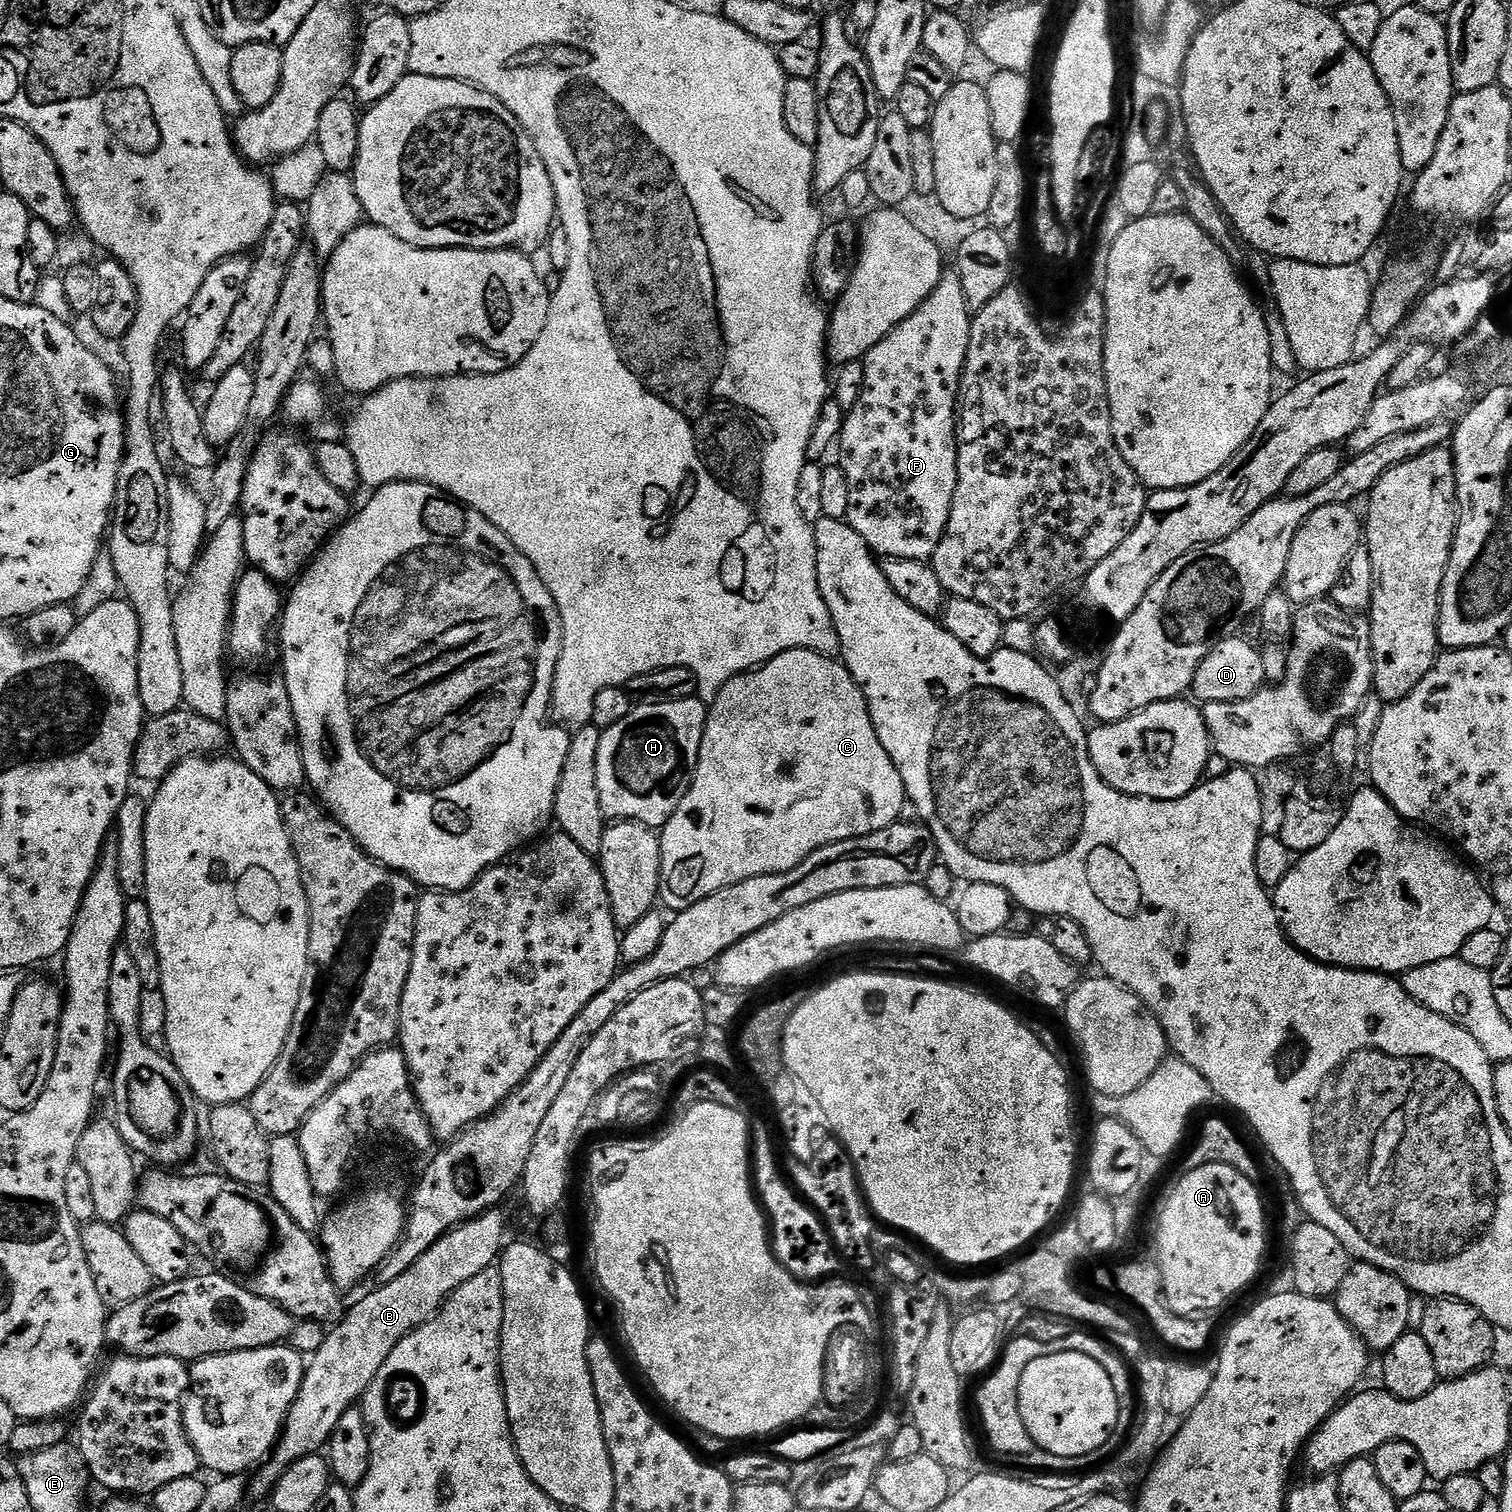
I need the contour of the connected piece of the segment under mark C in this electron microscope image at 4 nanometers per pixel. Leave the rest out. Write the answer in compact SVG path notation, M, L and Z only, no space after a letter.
M805 648L786 650L778 654L761 668L744 672L720 687L711 701L708 710L708 721L700 743L700 757L696 773L692 779L686 798L682 798L682 806L674 810L670 822L666 822L660 832L662 846L662 870L660 871L659 903L665 909L672 908L673 913L694 906L694 902L702 902L710 894L722 890L726 886L734 886L738 882L746 882L746 878L758 878L762 874L778 874L786 870L794 870L806 857L814 854L822 846L830 846L834 842L842 842L850 838L858 838L866 834L874 834L901 819L900 811L906 808L906 793L902 774L894 766L890 754L878 742L878 734L874 730L874 722L870 718L870 710L858 682L850 674L850 670L839 659L823 656Z

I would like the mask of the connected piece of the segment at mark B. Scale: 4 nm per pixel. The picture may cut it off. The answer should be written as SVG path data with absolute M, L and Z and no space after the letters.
M503 1207L491 1208L488 1212L483 1212L468 1221L467 1224L452 1228L445 1236L438 1238L438 1242L434 1242L434 1246L430 1246L430 1250L426 1250L426 1254L422 1254L422 1258L418 1258L418 1262L414 1262L414 1266L410 1266L406 1274L398 1274L394 1282L373 1287L373 1292L366 1293L353 1308L351 1305L345 1311L343 1320L325 1335L322 1346L318 1346L316 1353L307 1361L304 1381L298 1390L292 1409L288 1412L284 1430L280 1433L275 1449L267 1463L255 1473L257 1476L251 1477L250 1492L253 1497L255 1495L267 1497L279 1482L280 1475L288 1467L302 1458L317 1455L334 1434L334 1428L338 1426L338 1420L342 1418L342 1414L346 1414L346 1410L357 1407L363 1401L365 1390L374 1382L378 1370L382 1370L386 1358L390 1358L390 1350L394 1350L394 1346L398 1346L402 1338L406 1338L416 1328L421 1328L427 1320L434 1319L454 1290L470 1282L470 1278L478 1278L482 1270L493 1267L499 1261L501 1251L506 1244L504 1231L508 1228L504 1211Z

